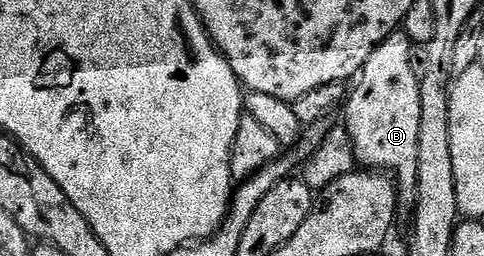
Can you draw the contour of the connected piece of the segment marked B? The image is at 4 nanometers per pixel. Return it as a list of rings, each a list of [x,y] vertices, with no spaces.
[[[405,32],[389,34],[389,36],[375,48],[370,59],[364,64],[361,74],[357,75],[356,81],[353,83],[353,85],[355,84],[354,90],[352,86],[344,103],[344,111],[346,110],[344,125],[348,136],[352,136],[352,144],[356,148],[358,166],[370,172],[385,172],[391,175],[398,187],[399,203],[401,203],[403,207],[407,206],[407,208],[413,207],[418,201],[418,165],[420,164],[420,88],[422,87],[422,83],[416,76],[416,72],[412,72],[413,47],[414,43],[410,41],[410,37]]]

